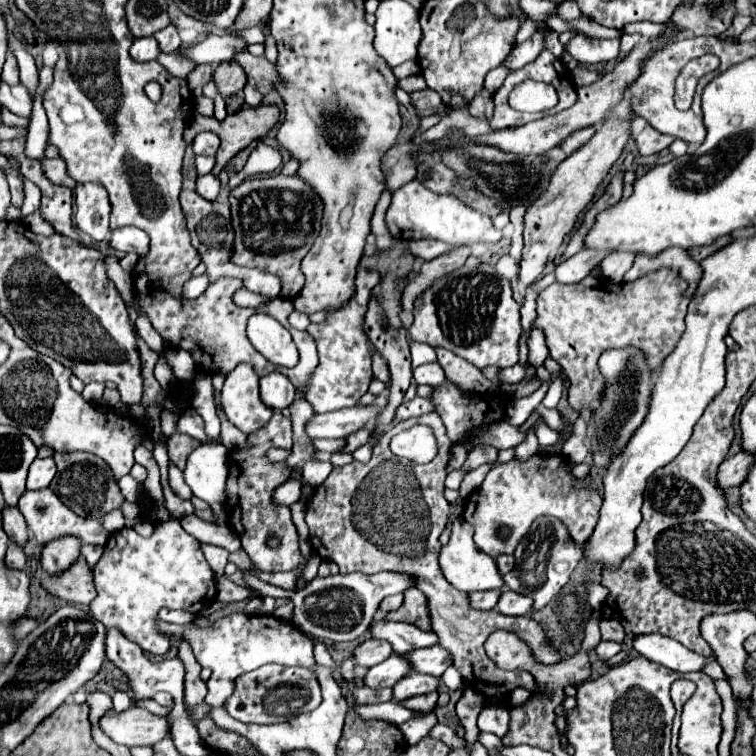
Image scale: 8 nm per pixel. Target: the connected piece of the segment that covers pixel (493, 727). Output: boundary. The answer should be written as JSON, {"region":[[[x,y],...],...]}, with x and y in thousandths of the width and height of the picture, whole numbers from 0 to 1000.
{"region":[[[673,933],[642,935],[631,951],[631,962],[636,967],[647,967],[655,970],[657,975],[665,975],[673,964]]]}

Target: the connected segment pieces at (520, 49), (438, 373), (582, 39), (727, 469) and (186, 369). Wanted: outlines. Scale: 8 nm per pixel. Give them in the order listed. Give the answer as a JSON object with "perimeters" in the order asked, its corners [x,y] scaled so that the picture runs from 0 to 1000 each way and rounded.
{"perimeters":[[[[710,44],[710,46],[705,46],[700,54],[684,60],[684,62],[673,70],[673,75],[665,81],[665,89],[671,89],[671,94],[684,94],[684,91],[689,91],[692,86],[702,83],[716,67],[718,67],[718,46]]],[[[562,480],[552,488],[546,488],[546,501],[549,507],[560,507],[560,509],[583,509],[589,504],[589,493],[583,488],[583,483],[575,480]]],[[[758,41],[753,70],[766,83],[803,83],[819,73],[819,52],[782,52],[769,41]]],[[[980,597],[972,604],[964,604],[954,618],[951,618],[951,644],[964,647],[970,642],[980,642],[988,628],[993,626],[993,618],[999,615],[999,602]]],[[[226,459],[221,464],[221,478],[229,485],[229,496],[234,504],[255,504],[263,491],[258,491],[258,475],[250,464]]]]}

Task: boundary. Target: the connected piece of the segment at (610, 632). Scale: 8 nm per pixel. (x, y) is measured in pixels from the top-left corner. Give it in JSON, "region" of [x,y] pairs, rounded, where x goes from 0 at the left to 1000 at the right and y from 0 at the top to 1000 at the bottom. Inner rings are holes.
{"region":[[[798,819],[795,821],[795,845],[798,848],[816,848],[816,851],[824,851],[824,843],[827,843],[827,835],[824,829],[813,821],[813,819]]]}

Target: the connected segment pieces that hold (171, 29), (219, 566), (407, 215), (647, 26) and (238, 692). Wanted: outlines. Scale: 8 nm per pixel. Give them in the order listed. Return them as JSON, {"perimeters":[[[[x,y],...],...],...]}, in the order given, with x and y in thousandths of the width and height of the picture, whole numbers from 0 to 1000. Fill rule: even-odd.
{"perimeters":[[[[224,33],[216,41],[208,41],[205,52],[208,52],[216,70],[229,70],[239,62],[239,52],[237,52],[237,44],[234,44],[231,33]]],[[[263,718],[266,724],[269,724],[269,734],[271,734],[271,739],[274,739],[274,745],[276,745],[276,750],[284,755],[284,761],[287,763],[292,763],[292,761],[298,761],[298,747],[300,747],[300,737],[303,737],[303,729],[300,726],[295,726],[295,724],[287,724],[287,721],[276,721],[276,718]]],[[[544,239],[522,253],[522,263],[517,266],[509,295],[522,316],[578,316],[594,324],[628,324],[628,321],[657,321],[663,316],[663,306],[652,303],[649,287],[639,284],[636,279],[620,274],[599,255],[573,255],[560,242]]],[[[845,28],[845,30],[829,30],[824,38],[824,44],[845,44],[851,49],[869,49],[874,41],[880,41],[880,33],[869,33],[869,30],[858,30],[858,28]]],[[[366,877],[348,880],[313,898],[308,919],[300,925],[298,938],[308,951],[321,956],[374,956],[390,946],[419,938],[425,930],[422,901],[417,888],[403,882],[374,882]]]]}

